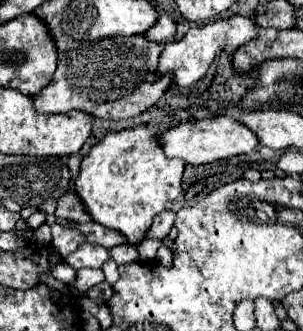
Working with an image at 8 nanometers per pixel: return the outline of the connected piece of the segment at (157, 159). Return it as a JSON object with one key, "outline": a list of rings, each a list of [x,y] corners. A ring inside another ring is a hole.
{"outline":[[[170,116],[166,124],[160,126],[136,126],[122,132],[112,132],[82,158],[80,174],[76,178],[76,196],[84,204],[86,214],[92,214],[92,222],[104,228],[120,232],[128,244],[138,244],[150,230],[152,218],[166,210],[166,204],[176,200],[182,192],[182,172],[184,162],[164,158],[156,146],[156,130],[166,130],[168,126],[180,124],[178,118]]]}

